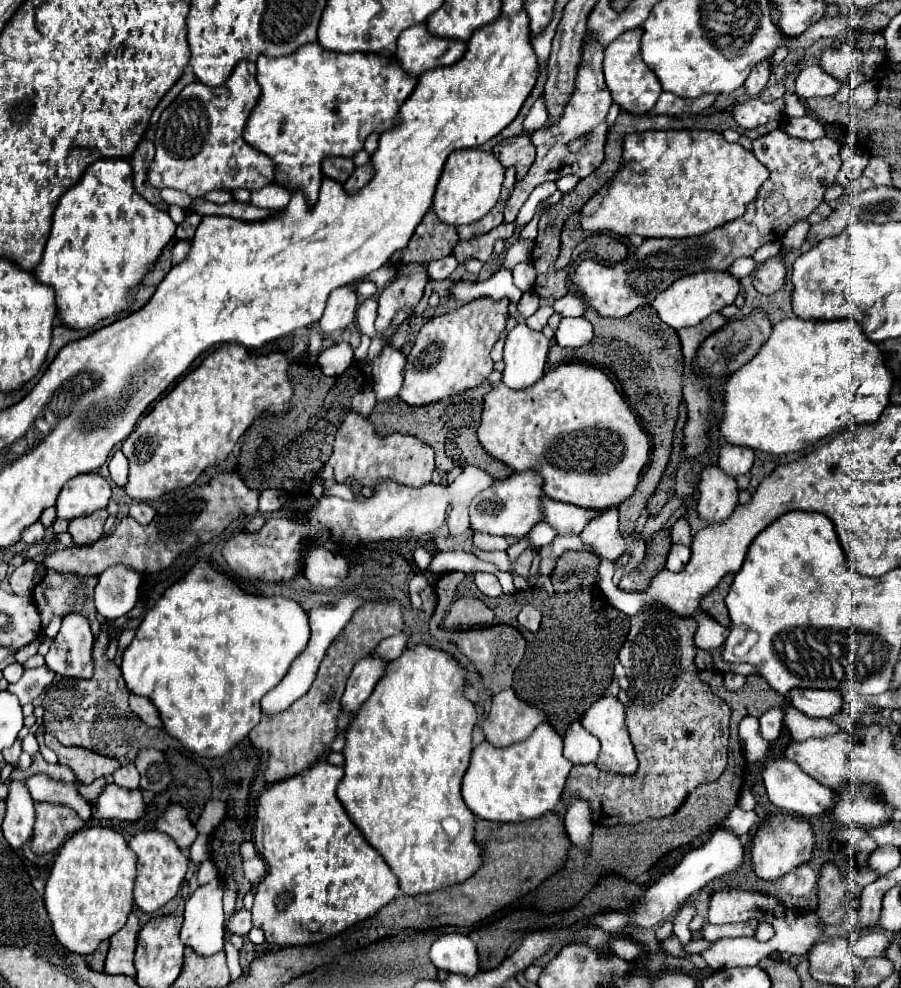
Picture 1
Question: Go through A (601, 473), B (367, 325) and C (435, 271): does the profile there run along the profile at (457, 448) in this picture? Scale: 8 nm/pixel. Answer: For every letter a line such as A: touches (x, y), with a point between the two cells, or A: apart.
A: touches (479, 440)
B: apart
C: apart

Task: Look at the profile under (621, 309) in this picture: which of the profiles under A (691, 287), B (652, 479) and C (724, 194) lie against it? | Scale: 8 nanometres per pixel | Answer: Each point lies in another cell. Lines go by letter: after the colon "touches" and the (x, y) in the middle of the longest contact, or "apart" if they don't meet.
A: touches (682, 277)
B: touches (613, 317)
C: touches (726, 221)

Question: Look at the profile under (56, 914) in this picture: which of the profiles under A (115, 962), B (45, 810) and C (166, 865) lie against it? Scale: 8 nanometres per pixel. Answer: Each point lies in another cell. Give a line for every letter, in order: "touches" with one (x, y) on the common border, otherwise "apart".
A: touches (124, 925)
B: touches (69, 837)
C: touches (135, 872)

